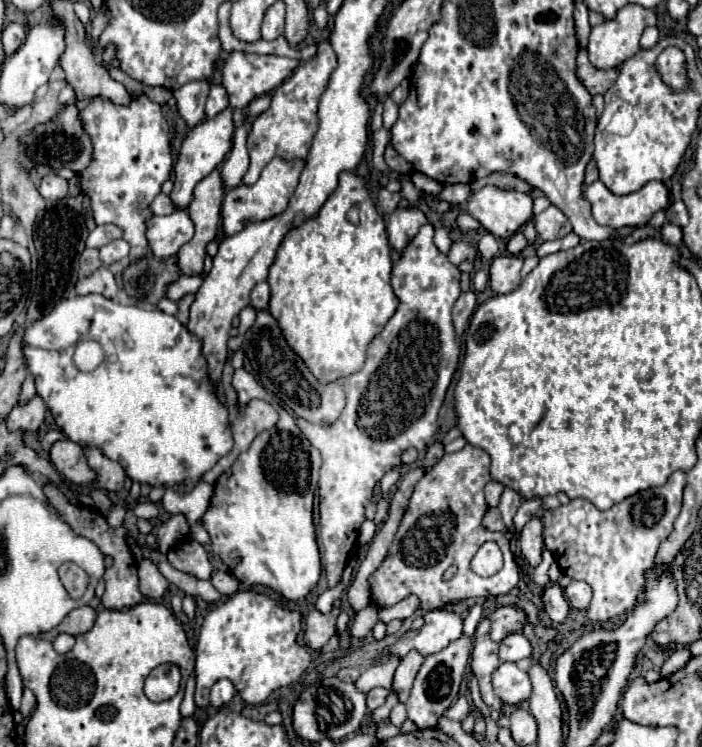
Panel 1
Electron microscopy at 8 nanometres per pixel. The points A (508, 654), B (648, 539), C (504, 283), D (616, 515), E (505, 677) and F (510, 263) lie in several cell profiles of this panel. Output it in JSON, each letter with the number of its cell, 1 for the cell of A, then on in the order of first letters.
{"A":1,"B":2,"C":3,"D":2,"E":4,"F":3}

